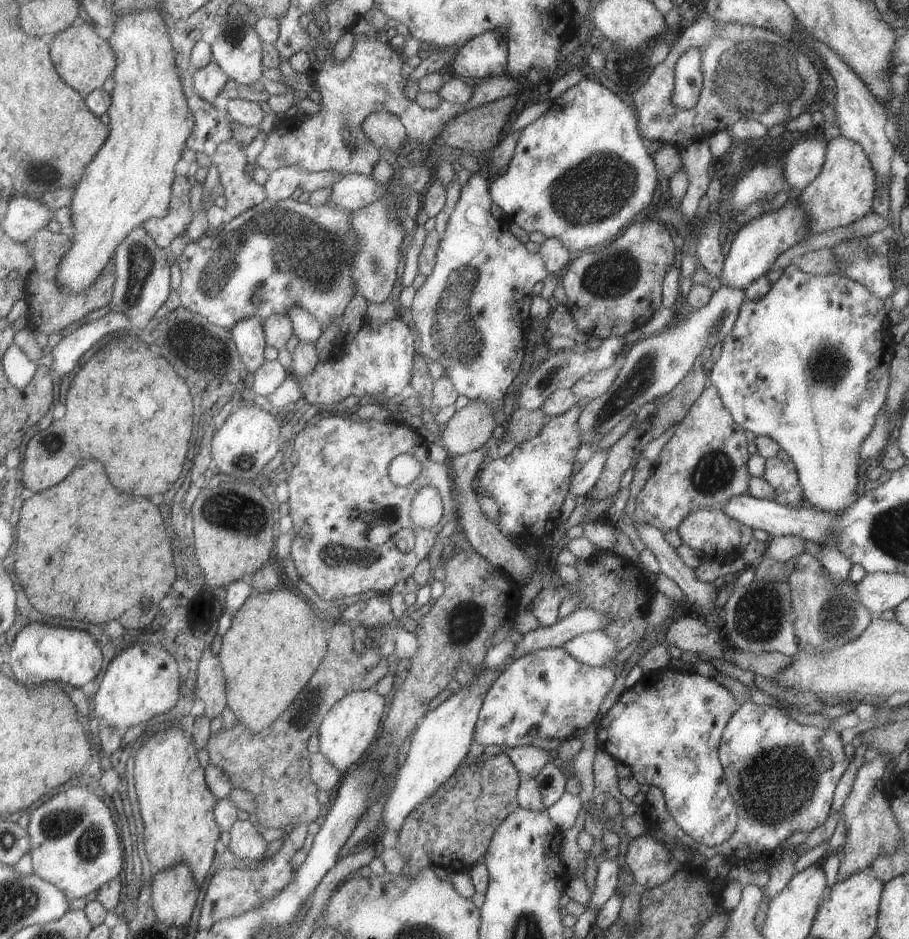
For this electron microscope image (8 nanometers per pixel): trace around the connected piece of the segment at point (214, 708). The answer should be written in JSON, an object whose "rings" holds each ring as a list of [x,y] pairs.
{"rings":[[[205,647],[196,666],[196,698],[204,704],[204,715],[212,719],[225,708],[225,680],[220,660]]]}

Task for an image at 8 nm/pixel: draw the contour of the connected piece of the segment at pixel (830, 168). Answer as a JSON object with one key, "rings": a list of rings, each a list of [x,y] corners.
{"rings":[[[838,135],[826,142],[824,163],[819,174],[804,186],[797,197],[807,213],[811,233],[844,227],[864,217],[872,208],[876,193],[875,171],[865,151],[850,138]]]}

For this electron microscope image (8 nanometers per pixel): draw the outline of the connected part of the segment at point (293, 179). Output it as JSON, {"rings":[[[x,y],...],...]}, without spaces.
{"rings":[[[289,165],[268,172],[267,180],[262,187],[265,189],[267,199],[280,201],[291,196],[297,187],[311,193],[319,188],[331,187],[339,178],[341,176],[338,172],[317,171],[310,173],[295,165]]]}

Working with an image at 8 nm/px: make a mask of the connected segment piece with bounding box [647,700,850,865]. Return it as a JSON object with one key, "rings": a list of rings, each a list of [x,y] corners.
{"rings":[[[751,700],[737,706],[729,717],[719,741],[718,759],[738,816],[735,832],[721,844],[706,847],[685,834],[667,812],[659,790],[651,790],[647,802],[654,808],[656,826],[666,836],[678,839],[706,859],[722,854],[729,865],[745,863],[753,853],[760,857],[769,854],[795,830],[810,832],[823,824],[835,784],[850,761],[843,753],[837,729],[800,725],[777,706],[756,705]]]}

